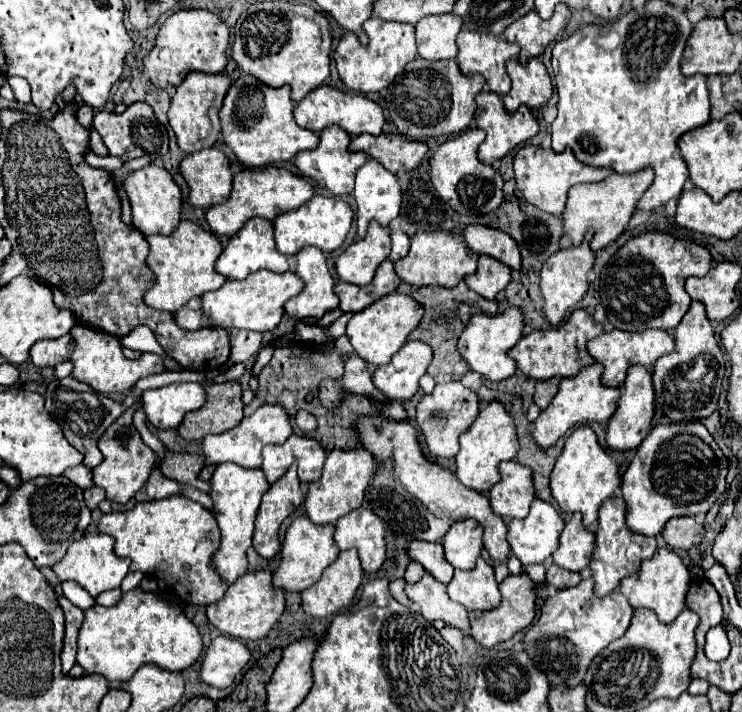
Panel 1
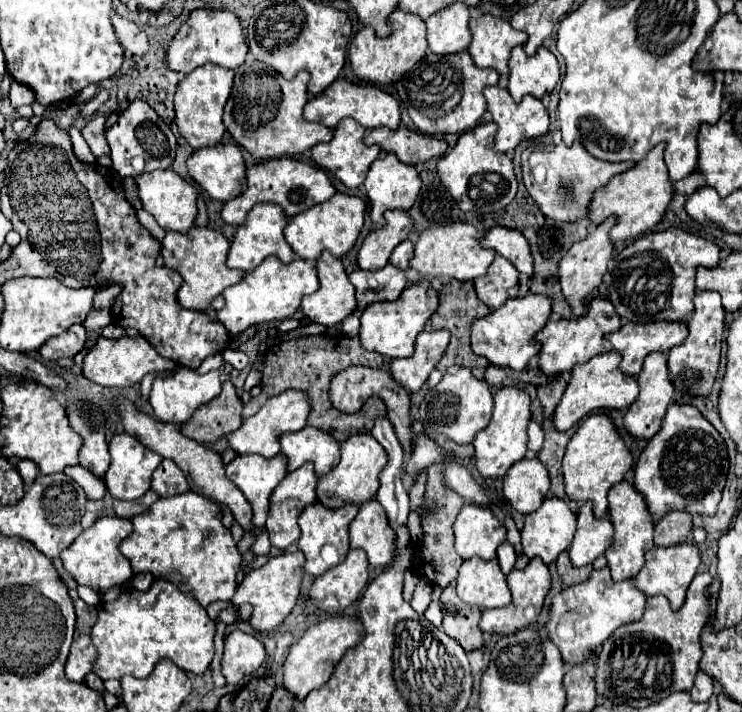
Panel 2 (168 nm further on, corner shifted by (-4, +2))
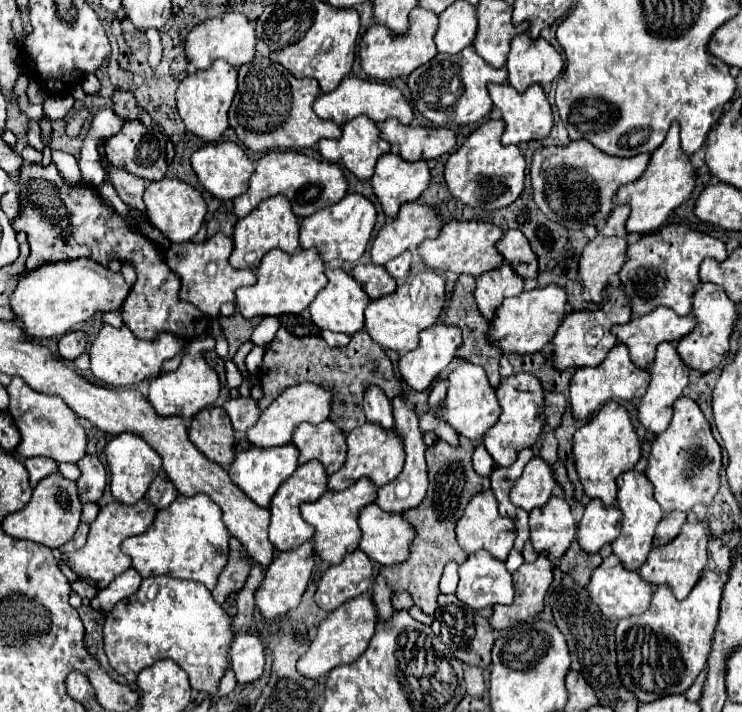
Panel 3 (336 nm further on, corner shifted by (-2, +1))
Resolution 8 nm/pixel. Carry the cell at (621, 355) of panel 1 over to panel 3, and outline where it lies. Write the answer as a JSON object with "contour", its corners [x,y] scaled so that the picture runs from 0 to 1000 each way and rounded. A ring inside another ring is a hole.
{"contour":[[[887,431],[884,437],[857,445],[849,454],[827,456],[825,468],[836,482],[846,487],[852,510],[863,518],[873,518],[881,507],[887,482],[911,482],[922,471],[927,471],[927,465],[933,465],[935,456],[938,448],[933,442],[916,445],[898,431]]]}

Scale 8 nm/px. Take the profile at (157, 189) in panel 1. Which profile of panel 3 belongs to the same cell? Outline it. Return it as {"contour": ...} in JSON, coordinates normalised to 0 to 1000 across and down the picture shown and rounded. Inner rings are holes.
{"contour":[[[226,249],[208,254],[197,263],[194,288],[199,294],[199,308],[205,310],[205,316],[213,319],[232,341],[256,338],[272,319],[272,310],[278,302],[278,285],[272,274],[259,260],[243,251],[226,251]]]}

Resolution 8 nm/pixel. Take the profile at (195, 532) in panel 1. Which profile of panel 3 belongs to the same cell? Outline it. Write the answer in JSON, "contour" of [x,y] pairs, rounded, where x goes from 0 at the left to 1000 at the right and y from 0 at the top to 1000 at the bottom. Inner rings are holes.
{"contour":[[[240,695],[229,712],[210,721],[210,729],[199,746],[183,754],[173,754],[164,763],[164,774],[178,782],[178,796],[191,810],[226,808],[237,813],[256,813],[278,822],[280,830],[286,830],[307,791],[307,757],[310,746],[302,740],[299,718],[280,695]]]}

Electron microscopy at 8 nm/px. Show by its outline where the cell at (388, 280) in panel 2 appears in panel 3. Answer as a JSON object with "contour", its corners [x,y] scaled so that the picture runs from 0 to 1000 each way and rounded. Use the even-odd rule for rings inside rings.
{"contour":[[[480,372],[474,378],[474,389],[488,400],[488,406],[493,409],[493,414],[504,423],[512,420],[518,414],[526,414],[534,409],[534,395],[523,386],[523,381],[518,375],[509,372]]]}

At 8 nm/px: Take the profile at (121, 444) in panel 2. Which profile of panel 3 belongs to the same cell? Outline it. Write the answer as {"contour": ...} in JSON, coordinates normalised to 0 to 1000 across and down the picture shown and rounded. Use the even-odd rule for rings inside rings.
{"contour":[[[162,608],[159,614],[154,614],[146,625],[143,625],[143,645],[146,645],[146,659],[148,659],[148,687],[151,695],[156,698],[156,704],[167,706],[167,709],[181,709],[183,704],[189,704],[202,678],[208,676],[208,670],[213,667],[218,647],[216,639],[199,628],[199,622],[194,622],[194,617],[175,611],[175,608]]]}

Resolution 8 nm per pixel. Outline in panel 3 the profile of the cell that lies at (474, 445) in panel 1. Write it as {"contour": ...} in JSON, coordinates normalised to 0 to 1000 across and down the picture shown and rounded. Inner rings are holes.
{"contour":[[[698,524],[698,527],[677,532],[677,538],[668,546],[668,558],[671,558],[677,580],[674,580],[674,588],[668,591],[668,597],[663,597],[655,605],[650,622],[671,656],[685,656],[695,647],[695,642],[704,631],[717,628],[722,622],[722,617],[730,605],[733,549],[730,549],[728,535],[717,524]]]}

